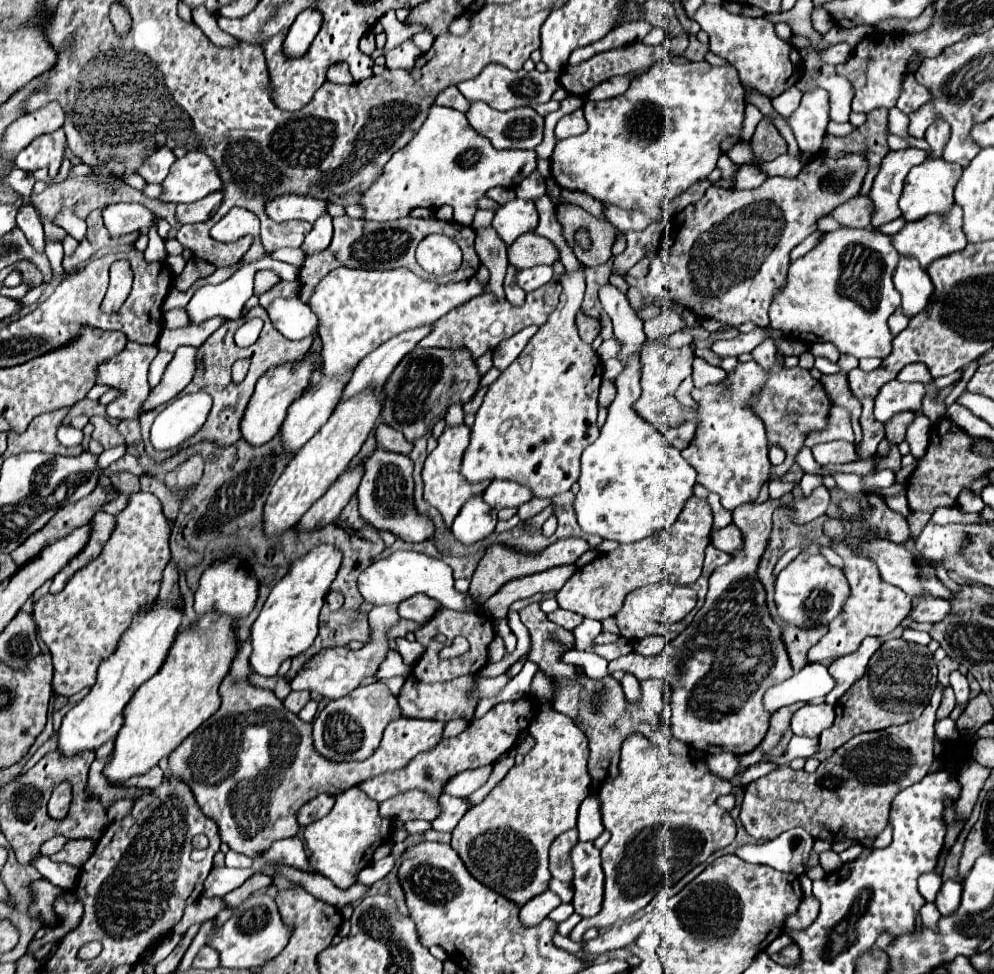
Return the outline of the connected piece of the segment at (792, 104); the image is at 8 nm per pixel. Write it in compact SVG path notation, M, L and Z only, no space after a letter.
M792 86L786 92L782 92L780 96L776 96L772 100L772 106L776 108L776 112L780 116L790 116L794 112L794 108L800 104L800 98L802 98L802 92L796 86Z

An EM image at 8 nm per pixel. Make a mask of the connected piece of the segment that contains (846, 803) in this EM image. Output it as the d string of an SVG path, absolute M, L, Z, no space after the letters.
M938 688L928 708L914 722L888 726L884 730L864 732L854 736L852 740L836 748L834 754L828 760L824 760L814 774L808 774L806 770L792 770L790 766L780 766L780 770L774 770L758 778L756 782L752 782L746 788L746 796L740 806L740 822L746 828L746 832L756 840L772 840L788 828L802 826L814 838L828 840L828 842L874 840L888 824L888 810L890 810L892 798L900 790L920 782L928 774L934 762L934 740L936 740L934 720L936 720L936 710L940 706L940 698L942 698L942 690Z

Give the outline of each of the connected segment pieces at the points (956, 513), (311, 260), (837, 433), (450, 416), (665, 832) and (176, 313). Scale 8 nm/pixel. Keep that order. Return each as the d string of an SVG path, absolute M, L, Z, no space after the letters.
M956 506L942 508L942 510L946 510L946 512L944 514L934 514L932 512L930 522L934 522L934 524L950 524L950 522L976 522L978 520L976 514L966 514L966 512L958 510Z
M322 250L318 254L306 256L306 264L300 270L300 294L310 294L314 284L318 284L320 278L324 278L332 268L338 268L340 264L336 264L336 258L328 252Z
M832 406L830 414L828 414L828 428L808 432L808 438L806 438L804 444L812 448L814 444L834 440L854 442L854 432L852 432L852 426L850 426L850 414L840 406Z
M450 406L450 410L448 410L448 414L446 414L444 420L446 420L446 428L464 424L464 412L462 412L462 406Z
M630 734L620 750L620 774L602 788L602 822L610 830L612 838L602 848L604 868L604 902L596 916L582 918L582 922L570 932L570 940L582 942L588 928L606 928L620 920L638 914L664 886L674 886L692 868L702 864L716 850L726 848L736 838L736 824L730 814L716 806L722 794L730 794L732 784L724 782L708 772L704 758L674 756L664 748L652 744L644 734Z
M174 308L164 314L164 328L182 328L188 324L188 316L184 308Z

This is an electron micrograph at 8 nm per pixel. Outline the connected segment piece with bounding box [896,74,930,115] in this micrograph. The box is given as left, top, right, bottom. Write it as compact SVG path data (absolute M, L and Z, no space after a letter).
M912 74L906 76L904 84L902 84L902 92L900 92L900 98L898 98L898 109L905 114L910 114L914 110L920 108L920 104L926 104L930 100L928 92L924 86L920 86Z

